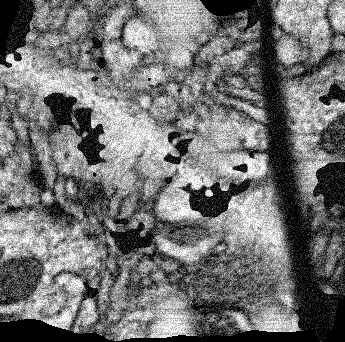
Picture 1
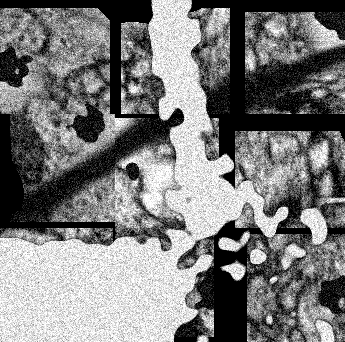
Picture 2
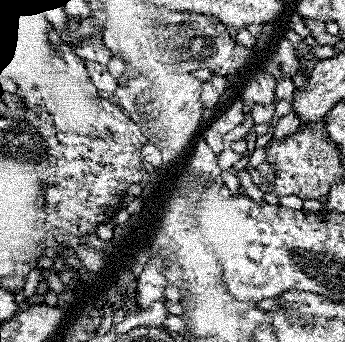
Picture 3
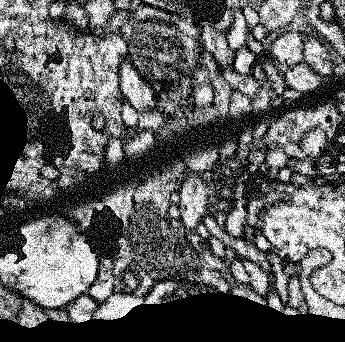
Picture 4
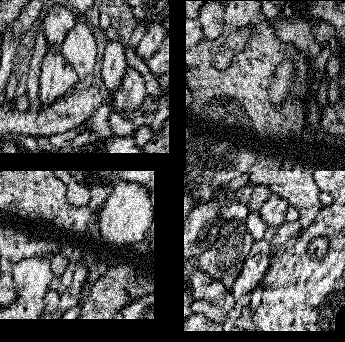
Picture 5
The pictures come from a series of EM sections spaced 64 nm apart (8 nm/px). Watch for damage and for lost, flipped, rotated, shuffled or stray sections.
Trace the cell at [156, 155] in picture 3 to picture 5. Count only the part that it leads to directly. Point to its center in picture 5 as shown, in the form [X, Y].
[252, 273]

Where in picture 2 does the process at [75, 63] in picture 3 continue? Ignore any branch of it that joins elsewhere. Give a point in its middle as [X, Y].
[93, 84]

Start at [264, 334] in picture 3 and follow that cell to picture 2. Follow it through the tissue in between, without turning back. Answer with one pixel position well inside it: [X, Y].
[299, 341]

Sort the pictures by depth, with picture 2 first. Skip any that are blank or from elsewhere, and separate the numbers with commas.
2, 5, 1, 4, 3

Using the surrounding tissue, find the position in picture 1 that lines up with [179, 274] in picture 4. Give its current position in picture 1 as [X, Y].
[213, 301]

